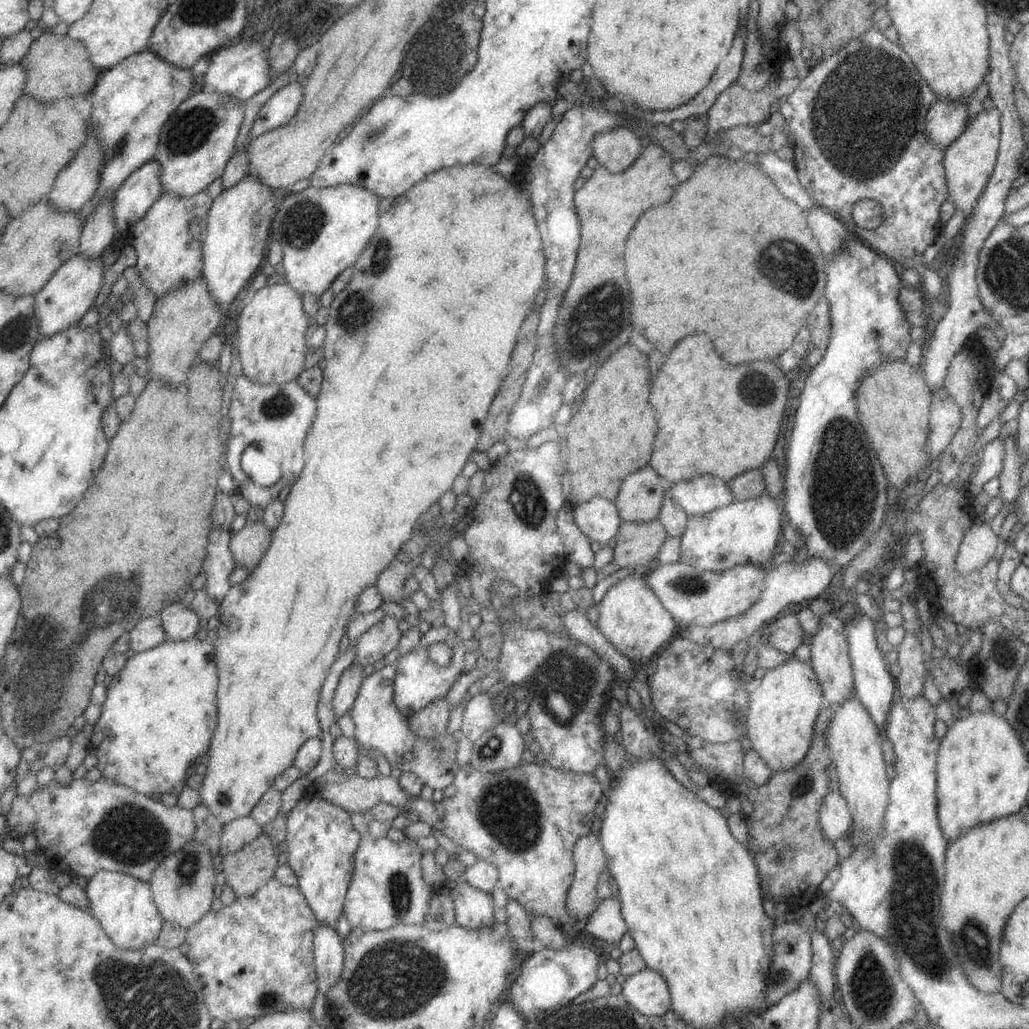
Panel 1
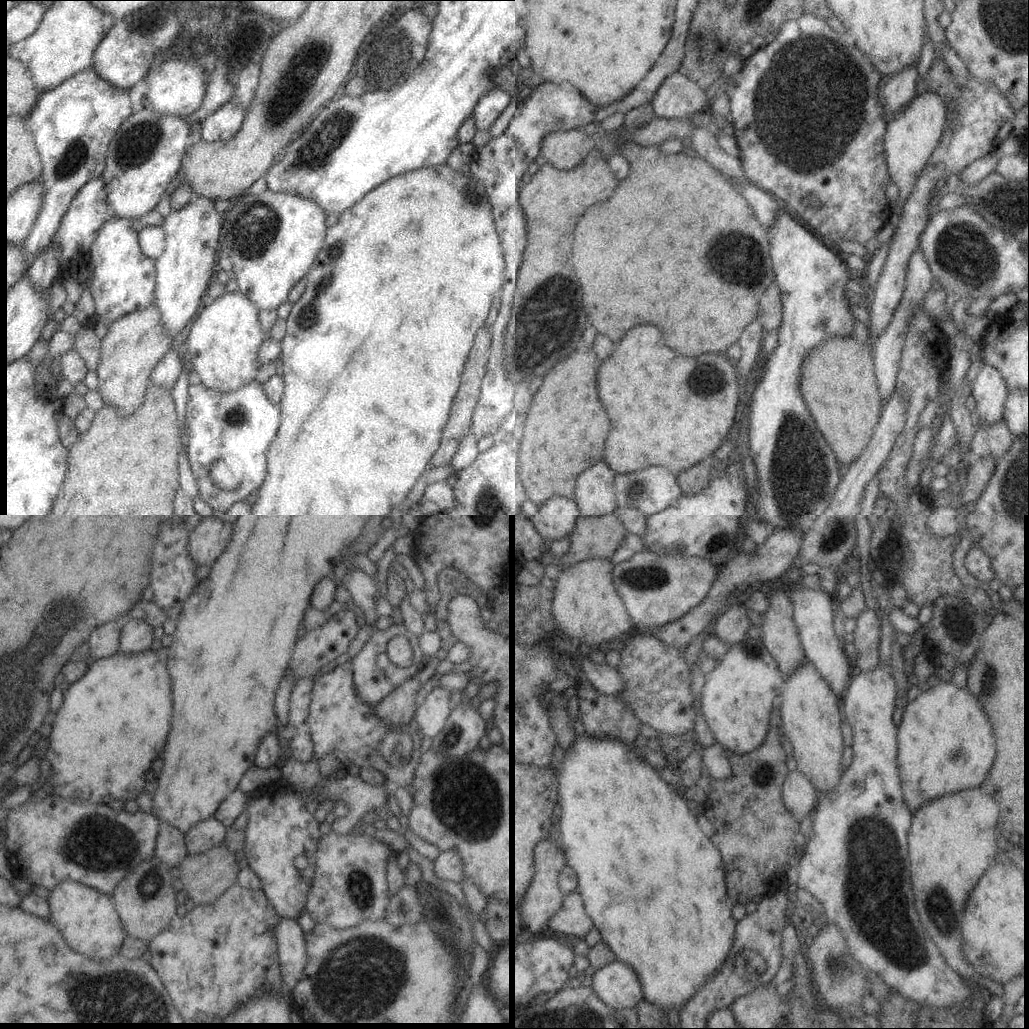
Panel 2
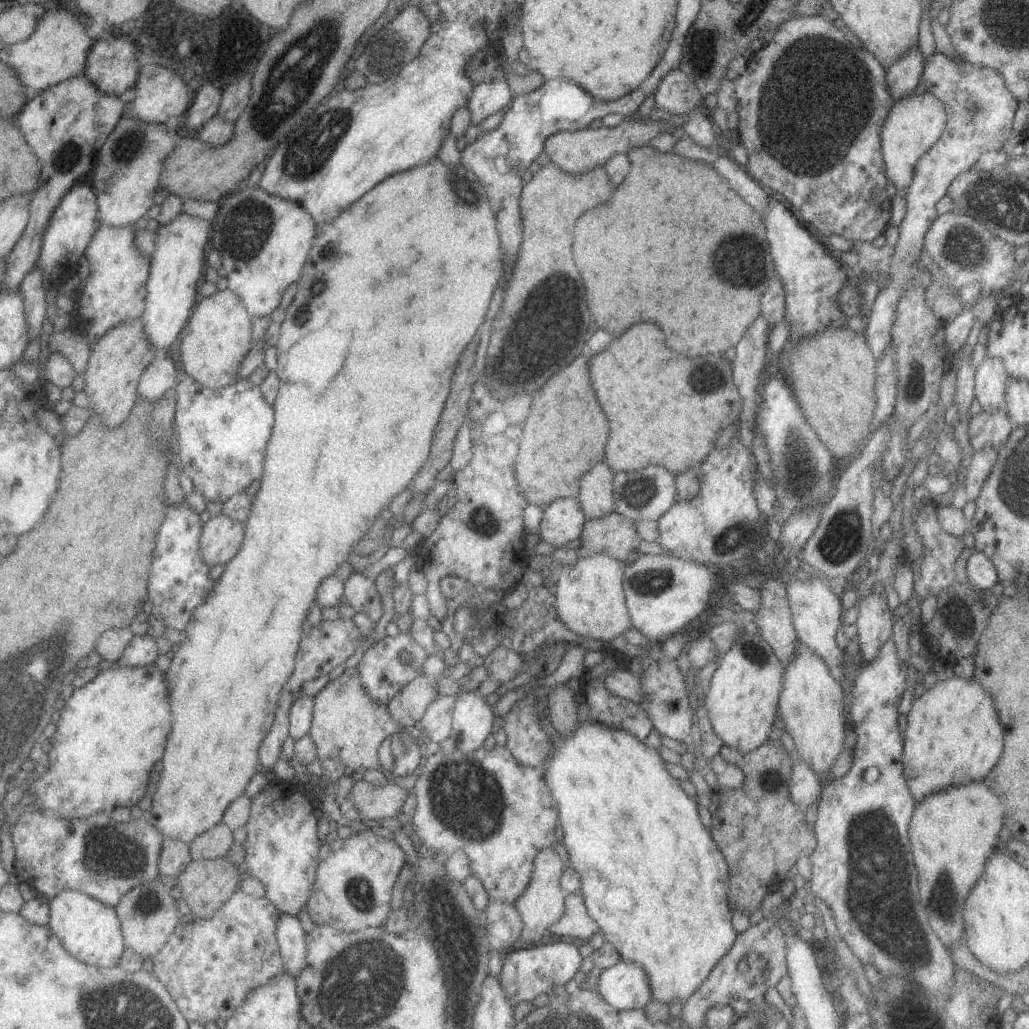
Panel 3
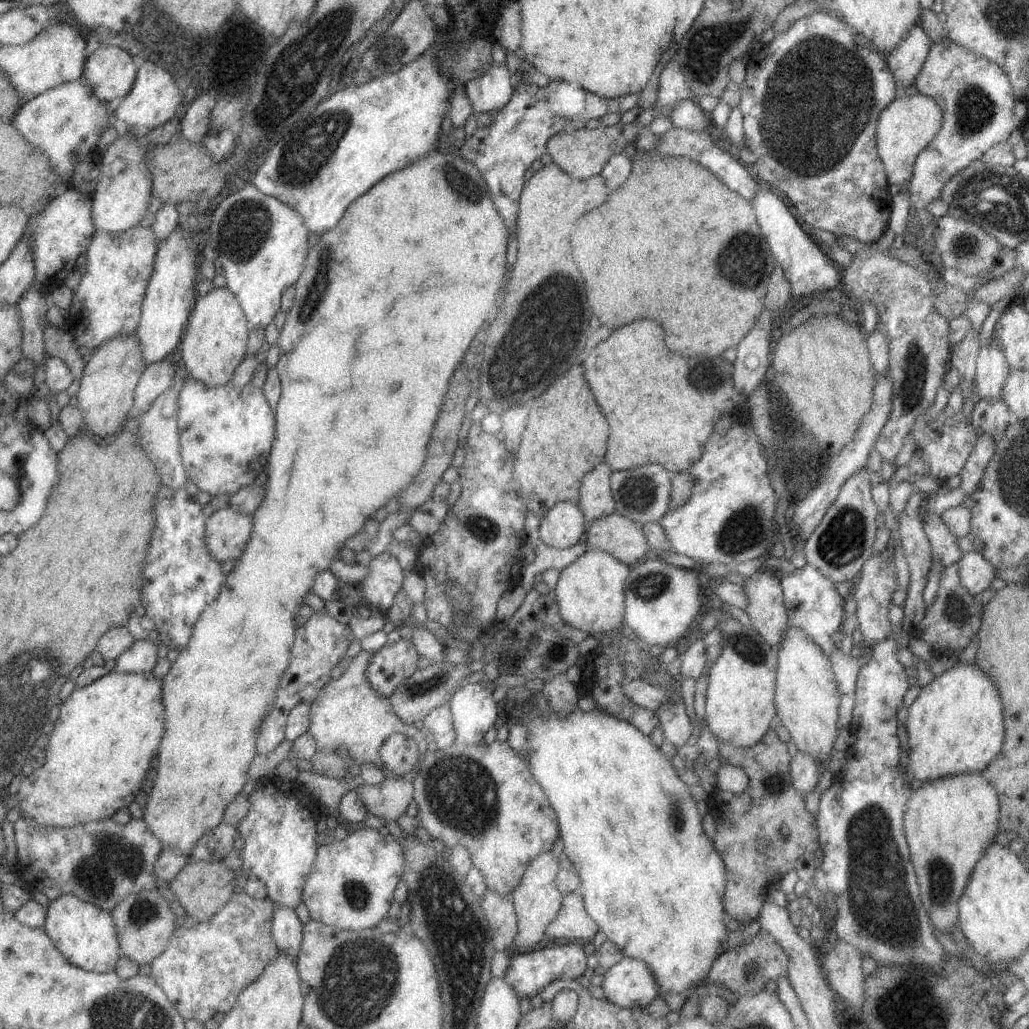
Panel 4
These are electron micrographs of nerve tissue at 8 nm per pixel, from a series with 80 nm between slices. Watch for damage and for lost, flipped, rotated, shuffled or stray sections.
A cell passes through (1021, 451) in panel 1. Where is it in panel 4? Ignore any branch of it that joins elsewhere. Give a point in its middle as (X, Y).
(991, 370)

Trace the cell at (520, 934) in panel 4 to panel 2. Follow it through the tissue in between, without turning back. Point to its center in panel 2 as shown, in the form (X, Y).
(544, 897)

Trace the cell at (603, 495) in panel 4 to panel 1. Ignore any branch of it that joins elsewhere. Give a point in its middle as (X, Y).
(641, 493)

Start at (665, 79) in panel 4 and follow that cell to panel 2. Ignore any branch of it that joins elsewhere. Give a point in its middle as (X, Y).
(678, 97)

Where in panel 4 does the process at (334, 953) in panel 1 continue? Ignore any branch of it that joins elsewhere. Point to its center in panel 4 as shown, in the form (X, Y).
(286, 929)

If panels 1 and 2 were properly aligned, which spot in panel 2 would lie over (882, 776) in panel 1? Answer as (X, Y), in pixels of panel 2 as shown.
(845, 760)

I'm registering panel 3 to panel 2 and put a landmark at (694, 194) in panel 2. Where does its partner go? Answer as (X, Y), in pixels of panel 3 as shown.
(695, 194)

